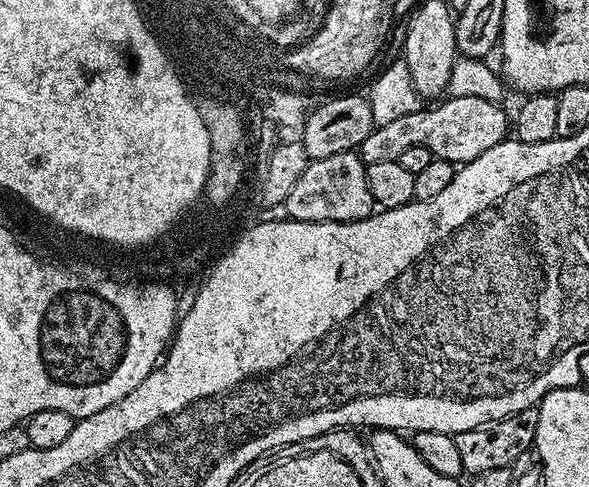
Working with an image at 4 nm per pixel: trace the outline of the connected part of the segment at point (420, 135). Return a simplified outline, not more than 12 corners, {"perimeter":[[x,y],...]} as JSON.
{"perimeter":[[477,95],[448,96],[376,125],[363,164],[405,147],[460,166],[508,140],[509,113]]}

